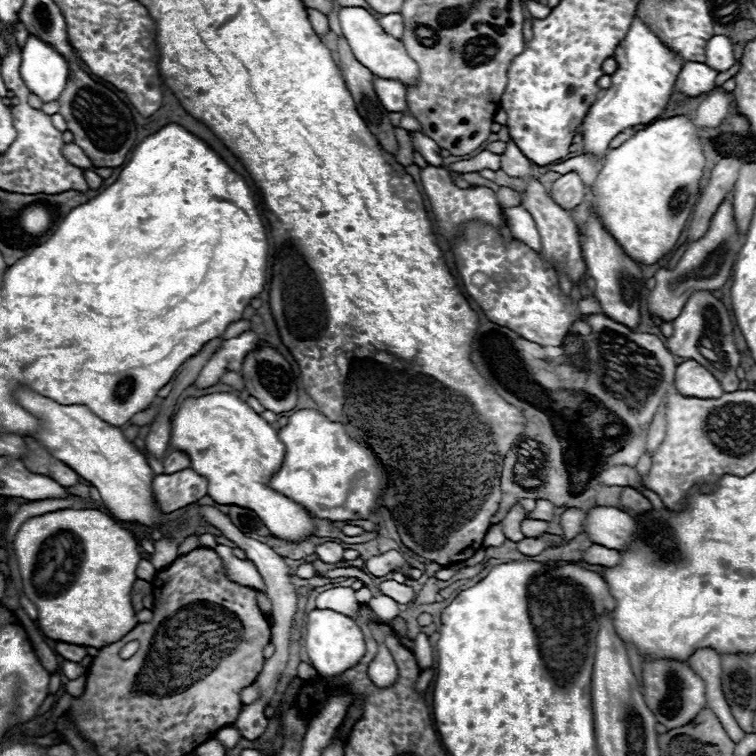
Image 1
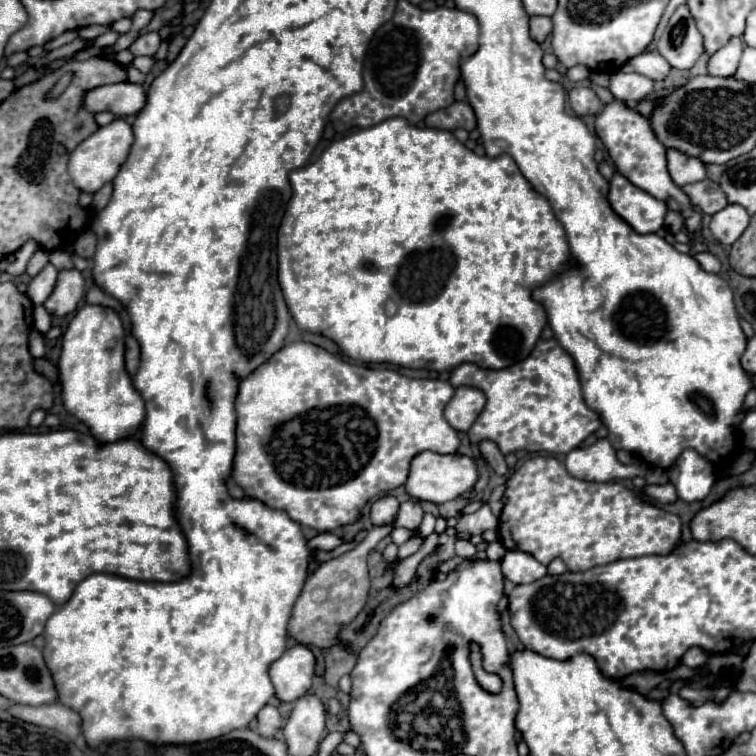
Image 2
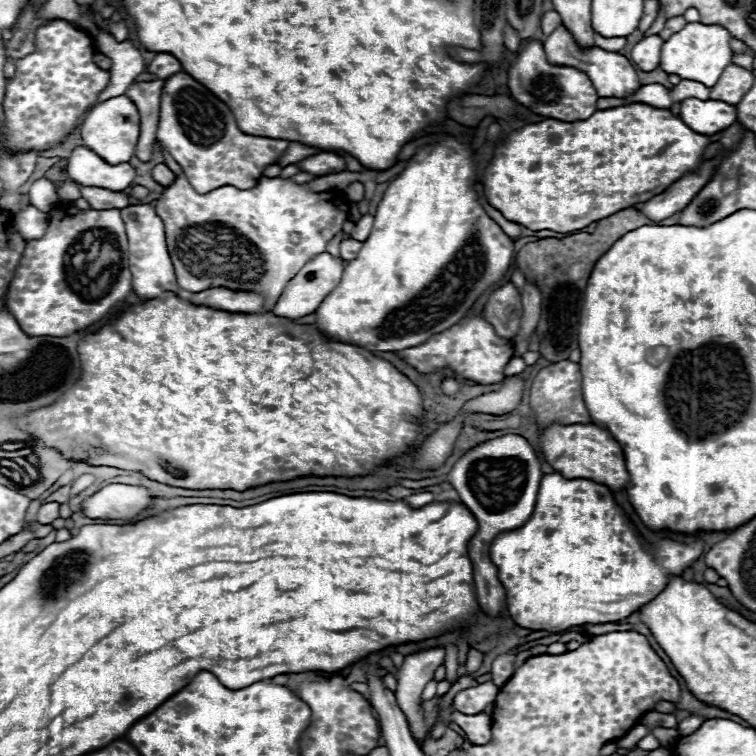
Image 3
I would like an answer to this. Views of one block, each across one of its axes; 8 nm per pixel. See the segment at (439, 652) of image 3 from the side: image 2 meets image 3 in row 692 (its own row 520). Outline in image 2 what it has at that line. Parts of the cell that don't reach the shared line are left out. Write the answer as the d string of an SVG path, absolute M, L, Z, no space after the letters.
M416 500L402 502L398 516L394 520L394 526L404 526L408 530L416 530L418 524L422 522L422 516L424 516L424 510L422 510L420 502L416 502Z

